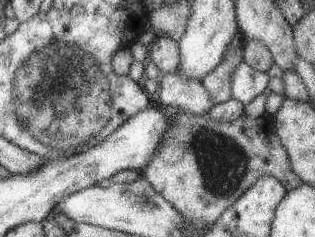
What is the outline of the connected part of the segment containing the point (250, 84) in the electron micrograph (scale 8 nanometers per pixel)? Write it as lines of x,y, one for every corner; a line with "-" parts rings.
242,61
232,71
231,97
245,105
255,96
267,91
268,79
265,72
254,70

